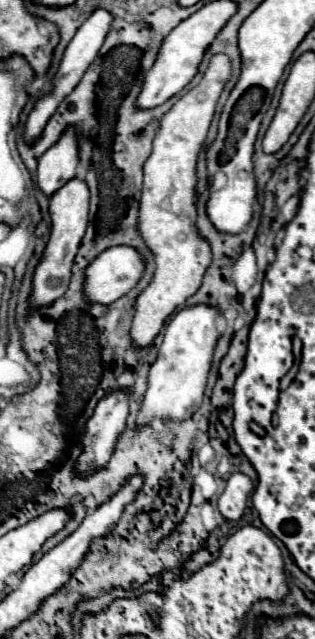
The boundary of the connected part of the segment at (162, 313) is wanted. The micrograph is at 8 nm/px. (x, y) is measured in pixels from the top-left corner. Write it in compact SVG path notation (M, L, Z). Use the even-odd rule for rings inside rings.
M215 54L209 62L203 80L177 100L177 104L163 116L161 128L153 140L153 152L145 164L145 186L139 208L139 232L155 254L155 274L149 286L135 300L135 318L131 338L137 346L149 346L163 328L165 320L185 304L201 286L203 274L211 264L211 246L199 238L195 230L195 202L197 202L197 156L207 138L209 124L215 114L217 100L231 80L231 60L225 54Z

